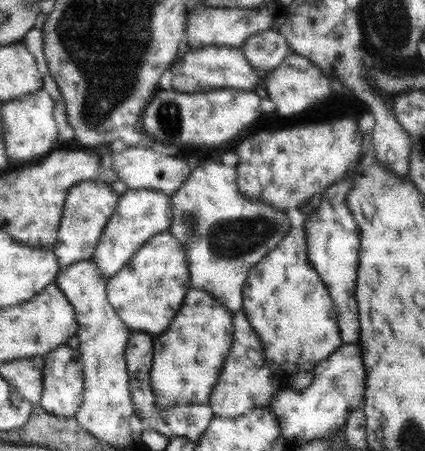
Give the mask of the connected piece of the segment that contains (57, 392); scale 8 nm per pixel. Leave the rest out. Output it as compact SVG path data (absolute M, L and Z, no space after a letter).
M60 345L42 356L44 374L39 405L48 413L74 417L84 392L83 364L79 350Z

